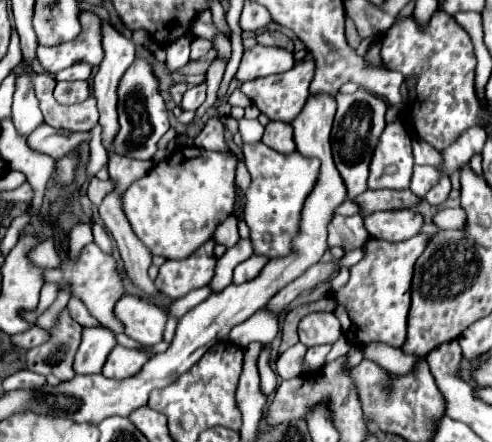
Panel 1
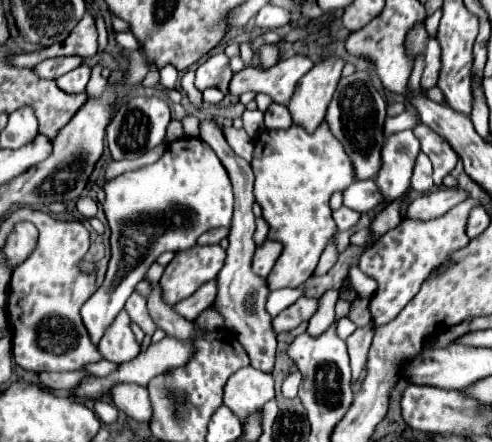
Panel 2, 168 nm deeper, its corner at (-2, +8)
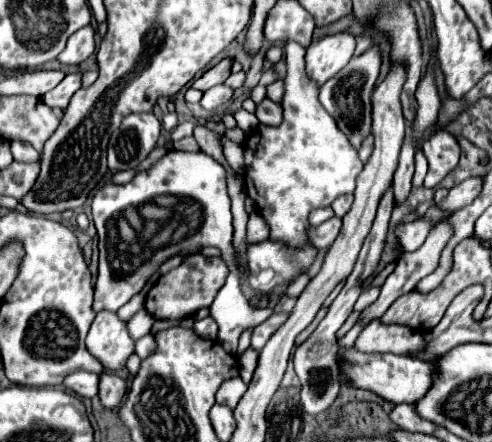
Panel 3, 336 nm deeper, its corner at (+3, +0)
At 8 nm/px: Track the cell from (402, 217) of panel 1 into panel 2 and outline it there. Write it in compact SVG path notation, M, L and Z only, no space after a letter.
M459 186L443 188L443 190L433 190L431 194L423 194L423 196L413 200L409 204L409 208L407 208L407 216L431 220L431 218L443 216L453 206L457 206L463 200L467 200L467 196L469 196L469 192L459 188Z

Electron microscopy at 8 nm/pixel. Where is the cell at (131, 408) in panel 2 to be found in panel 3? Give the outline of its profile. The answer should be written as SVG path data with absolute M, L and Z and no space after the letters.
M100 374L100 402L104 408L108 410L118 410L120 404L124 402L124 396L128 394L128 386L126 380L116 376L116 374Z

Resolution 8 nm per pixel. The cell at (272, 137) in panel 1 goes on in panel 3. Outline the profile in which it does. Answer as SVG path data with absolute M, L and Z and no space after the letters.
M264 98L258 106L256 106L256 118L260 120L260 124L268 124L268 126L276 126L282 120L282 106Z

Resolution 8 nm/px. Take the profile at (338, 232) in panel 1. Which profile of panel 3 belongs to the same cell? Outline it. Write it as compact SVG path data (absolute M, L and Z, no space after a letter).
M338 216L322 222L320 226L316 226L316 228L310 230L312 244L316 248L328 248L328 246L332 246L332 242L336 240L340 228L342 228L342 218L338 218Z

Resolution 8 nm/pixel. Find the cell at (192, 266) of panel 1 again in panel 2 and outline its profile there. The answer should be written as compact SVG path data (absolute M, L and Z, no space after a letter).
M193 246L175 254L161 276L161 296L167 304L189 298L199 286L217 278L225 264L225 250L217 246Z

